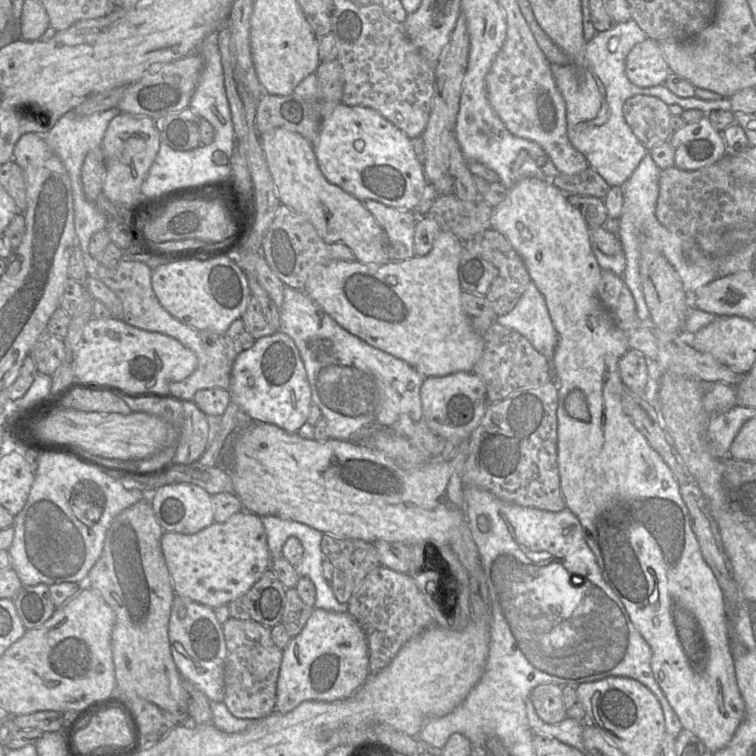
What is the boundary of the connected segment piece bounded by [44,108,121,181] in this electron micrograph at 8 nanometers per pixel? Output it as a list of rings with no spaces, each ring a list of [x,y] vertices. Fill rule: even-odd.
[[[108,109],[89,116],[80,117],[71,110],[64,114],[44,135],[49,148],[69,168],[74,181],[81,180],[81,168],[86,154],[100,147],[110,120],[121,113]]]

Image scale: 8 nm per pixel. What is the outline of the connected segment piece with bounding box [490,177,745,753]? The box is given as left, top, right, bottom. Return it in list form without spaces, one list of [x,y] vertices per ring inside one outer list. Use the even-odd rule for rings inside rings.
[[[538,177],[521,179],[507,191],[505,199],[492,209],[490,226],[505,236],[523,259],[531,281],[544,296],[550,318],[558,334],[558,342],[551,366],[552,380],[556,382],[558,388],[558,467],[561,490],[565,499],[566,508],[572,511],[581,522],[587,544],[595,555],[604,580],[621,599],[634,626],[648,643],[651,649],[653,676],[674,712],[677,714],[683,729],[689,730],[696,735],[714,753],[728,744],[745,717],[745,703],[737,686],[734,659],[730,649],[729,618],[725,612],[725,603],[721,588],[711,568],[702,557],[698,540],[691,527],[691,517],[681,495],[678,481],[660,454],[652,448],[645,436],[638,431],[630,418],[625,414],[619,398],[608,388],[607,384],[604,384],[604,372],[608,371],[610,357],[619,357],[620,360],[630,348],[626,336],[621,330],[615,327],[598,299],[598,285],[602,270],[593,254],[592,241],[589,233],[590,228],[579,210],[568,202],[565,193],[548,180]],[[573,389],[581,390],[584,394],[590,415],[589,421],[572,418],[564,409],[565,398]]]

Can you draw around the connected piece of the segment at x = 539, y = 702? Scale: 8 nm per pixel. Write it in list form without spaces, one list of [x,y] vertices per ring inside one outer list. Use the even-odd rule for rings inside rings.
[[[556,684],[538,685],[532,690],[530,699],[536,713],[545,723],[557,724],[567,717],[561,686]]]

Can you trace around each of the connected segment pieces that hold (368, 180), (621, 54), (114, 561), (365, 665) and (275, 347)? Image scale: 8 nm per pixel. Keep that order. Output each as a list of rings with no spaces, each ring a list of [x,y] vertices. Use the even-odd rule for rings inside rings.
[[[339,103],[323,121],[318,139],[312,145],[326,180],[359,201],[373,200],[399,210],[414,211],[424,199],[424,189],[432,187],[425,177],[414,141],[372,108]]]
[[[630,19],[616,24],[610,30],[596,33],[587,42],[583,69],[578,69],[569,60],[567,64],[551,64],[555,83],[565,102],[568,138],[573,147],[585,156],[589,167],[596,170],[610,187],[622,187],[649,152],[624,119],[623,105],[630,97],[655,96],[667,105],[677,104],[684,110],[698,109],[705,114],[712,110],[730,110],[729,98],[718,100],[682,98],[672,93],[664,84],[641,88],[630,82],[625,74],[626,58],[637,43],[647,38],[637,23]]]
[[[145,497],[139,502],[129,506],[119,513],[113,520],[109,530],[107,531],[106,538],[104,541],[104,546],[102,553],[93,567],[90,569],[88,575],[84,580],[79,582],[81,589],[82,588],[92,588],[97,593],[101,595],[103,600],[111,607],[115,614],[115,625],[111,635],[111,647],[112,647],[112,656],[114,662],[115,670],[115,680],[116,680],[116,692],[135,692],[139,697],[157,705],[160,709],[171,712],[172,714],[187,714],[187,702],[186,702],[186,693],[182,688],[182,677],[177,670],[177,667],[173,661],[171,655],[170,642],[168,638],[168,623],[170,617],[170,611],[173,599],[175,597],[175,592],[173,589],[172,580],[168,571],[168,568],[165,563],[165,559],[161,550],[161,537],[164,533],[163,528],[158,523],[153,508],[151,500],[149,497]]]
[[[314,608],[302,631],[283,649],[274,712],[288,713],[305,701],[347,699],[360,689],[369,675],[368,644],[359,623],[348,612]]]
[[[282,332],[256,339],[251,348],[242,351],[236,357],[228,390],[231,400],[254,422],[270,423],[288,433],[297,433],[298,429],[307,422],[312,404],[307,374],[297,347],[292,339]]]

